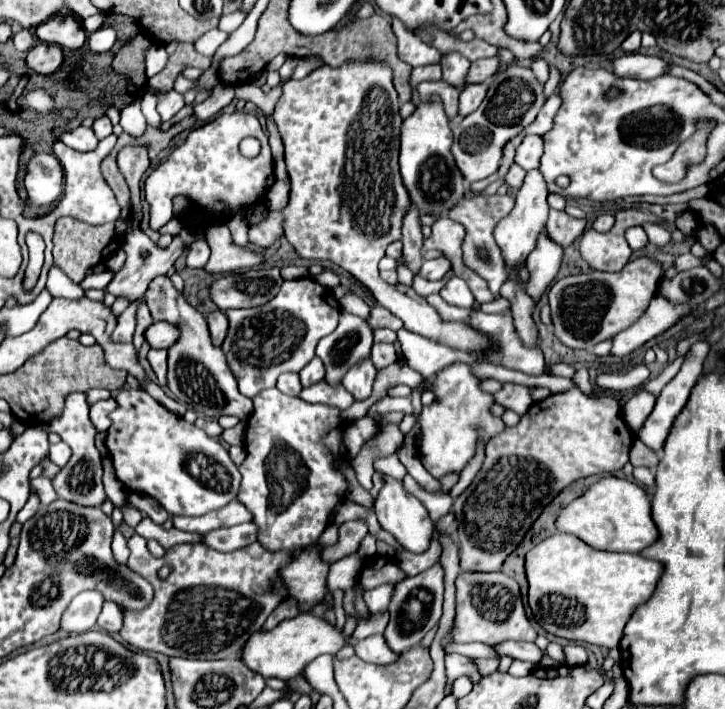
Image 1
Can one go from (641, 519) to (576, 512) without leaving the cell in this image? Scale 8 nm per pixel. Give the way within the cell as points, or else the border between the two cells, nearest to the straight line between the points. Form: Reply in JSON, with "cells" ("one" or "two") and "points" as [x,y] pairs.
{"cells":"one","points":[[609,513]]}

